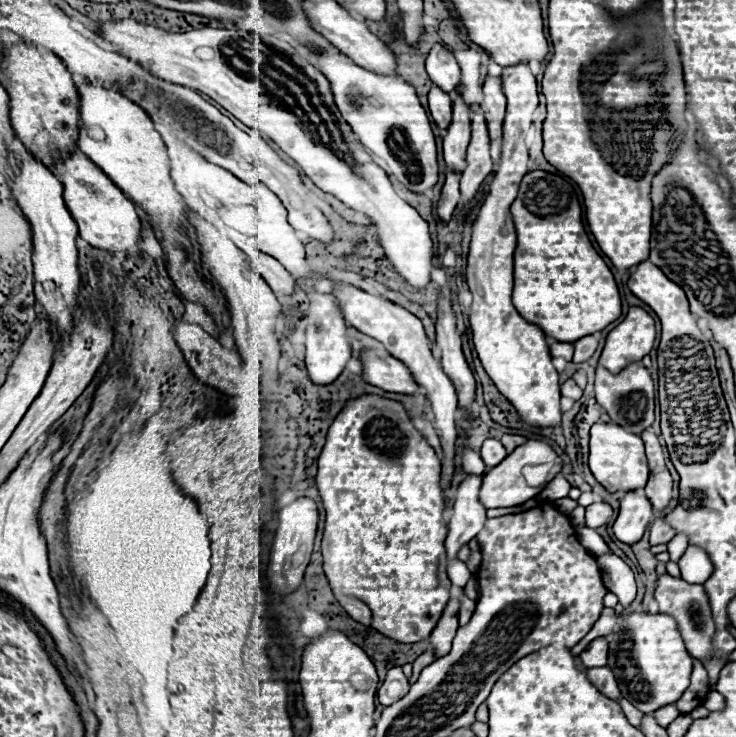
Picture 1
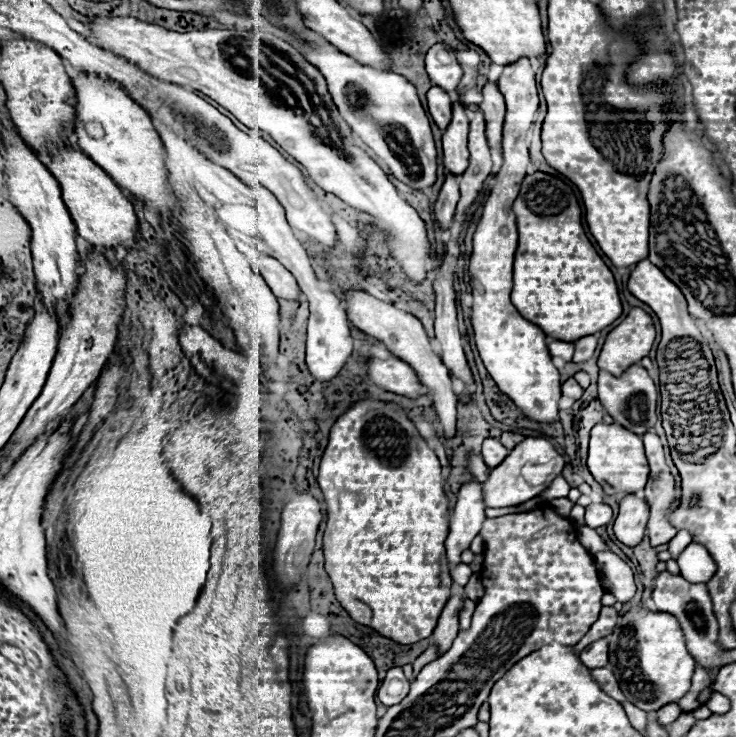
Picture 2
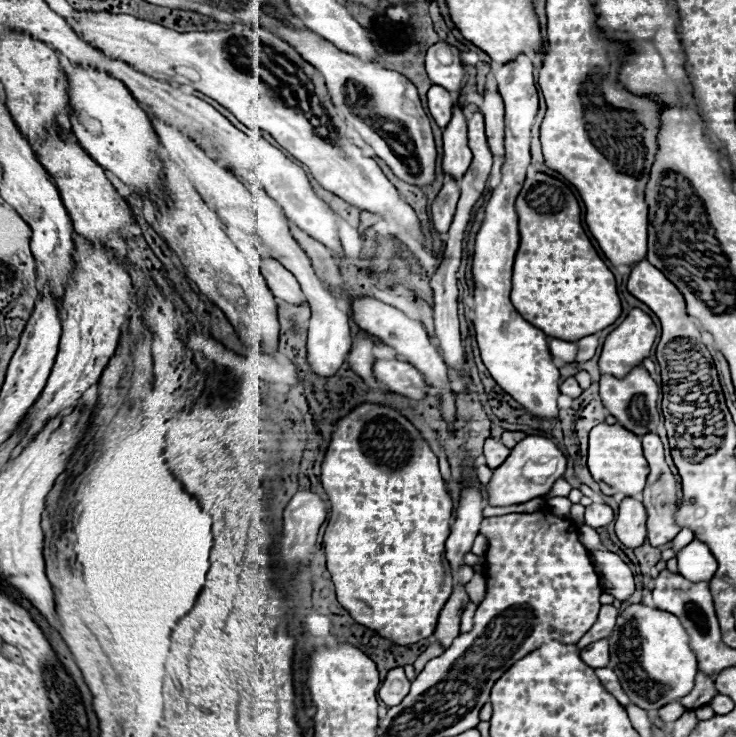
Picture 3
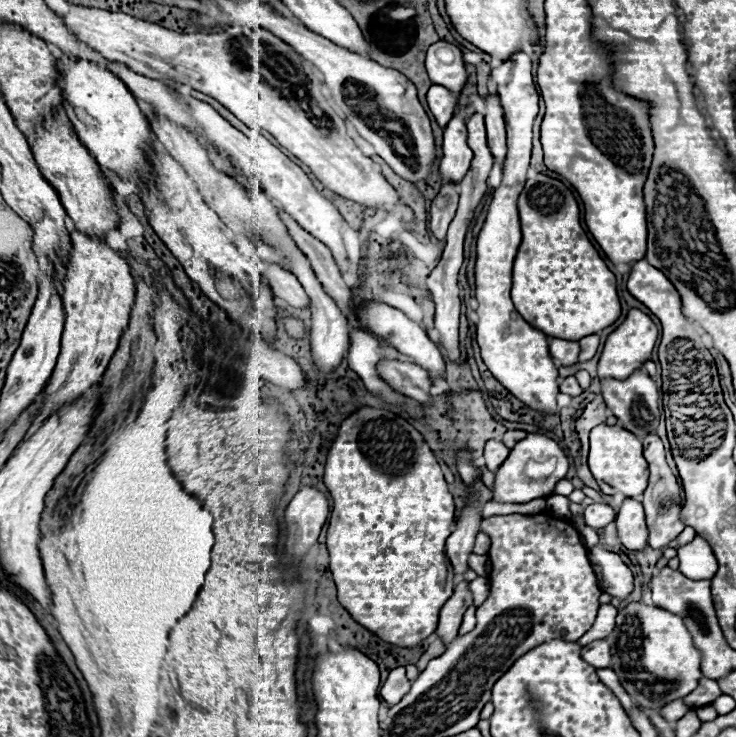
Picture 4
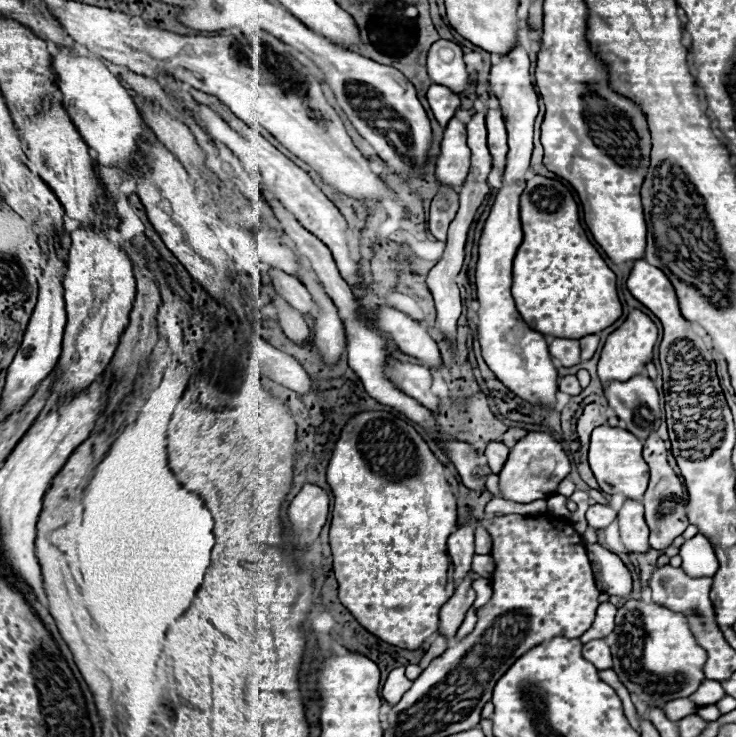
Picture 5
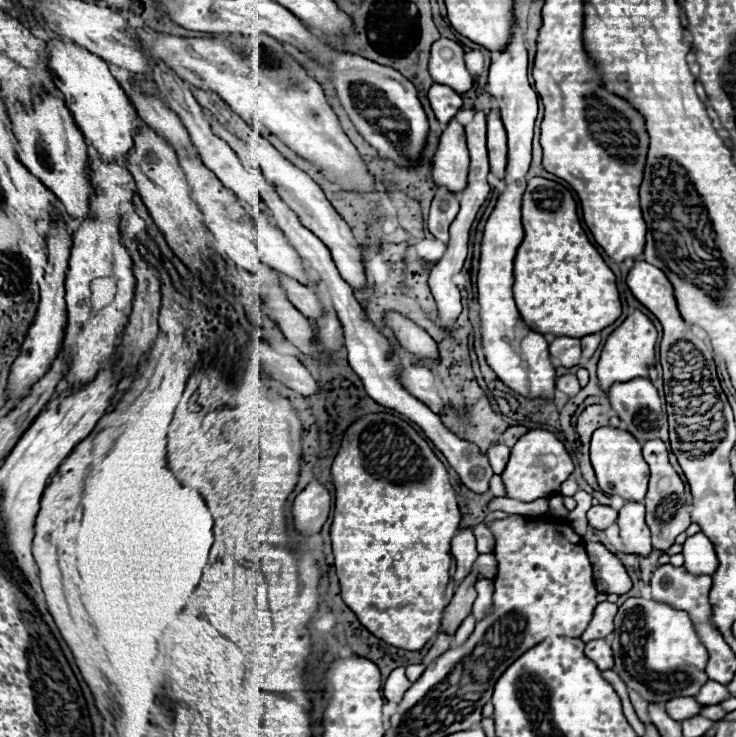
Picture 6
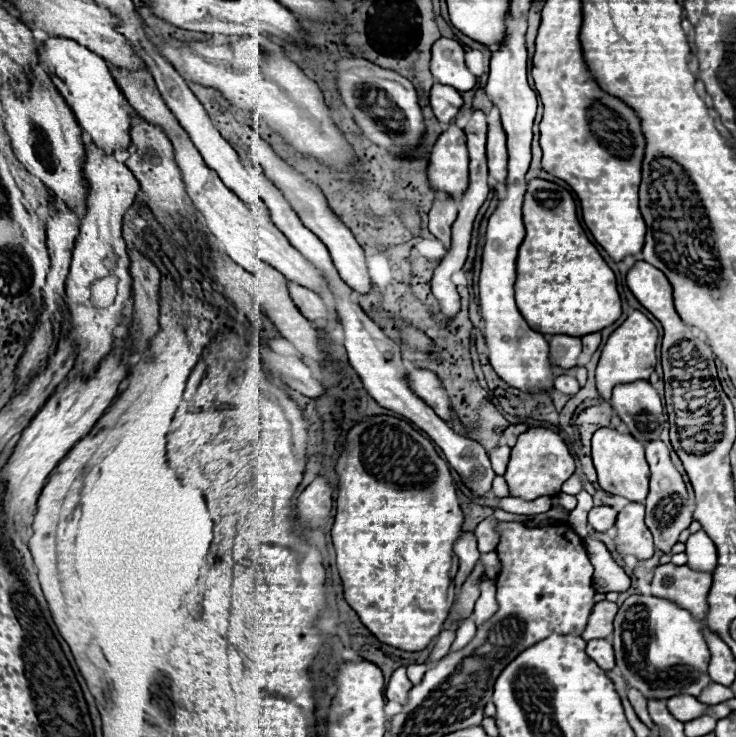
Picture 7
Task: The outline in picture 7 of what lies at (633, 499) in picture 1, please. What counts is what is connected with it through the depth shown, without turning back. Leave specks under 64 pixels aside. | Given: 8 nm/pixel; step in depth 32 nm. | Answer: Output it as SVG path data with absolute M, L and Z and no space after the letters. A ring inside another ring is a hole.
M630 502L616 520L618 526L618 552L622 558L634 556L636 560L648 560L654 556L654 540L644 524L644 506Z

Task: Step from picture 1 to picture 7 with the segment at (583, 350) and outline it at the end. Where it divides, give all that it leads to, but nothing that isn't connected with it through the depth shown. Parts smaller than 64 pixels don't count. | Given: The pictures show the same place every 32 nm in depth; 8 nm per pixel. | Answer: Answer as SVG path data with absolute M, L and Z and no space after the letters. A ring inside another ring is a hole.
M590 334L590 336L582 336L582 344L584 344L584 354L592 356L598 346L600 346L600 334Z

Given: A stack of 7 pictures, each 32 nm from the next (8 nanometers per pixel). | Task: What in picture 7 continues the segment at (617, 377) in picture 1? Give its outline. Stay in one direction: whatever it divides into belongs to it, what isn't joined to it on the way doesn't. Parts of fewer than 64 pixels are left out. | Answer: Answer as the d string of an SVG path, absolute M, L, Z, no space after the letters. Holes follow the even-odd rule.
M638 380L632 384L614 386L610 404L628 426L630 434L640 442L658 440L664 424L668 422L660 396L650 382Z

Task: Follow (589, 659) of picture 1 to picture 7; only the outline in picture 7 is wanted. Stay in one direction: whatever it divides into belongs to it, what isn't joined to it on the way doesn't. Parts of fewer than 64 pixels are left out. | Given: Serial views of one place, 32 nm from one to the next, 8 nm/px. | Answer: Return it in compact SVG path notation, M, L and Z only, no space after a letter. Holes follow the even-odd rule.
M604 638L598 640L590 640L586 646L586 654L602 668L602 670L612 670L614 668L614 652L612 652L612 644Z

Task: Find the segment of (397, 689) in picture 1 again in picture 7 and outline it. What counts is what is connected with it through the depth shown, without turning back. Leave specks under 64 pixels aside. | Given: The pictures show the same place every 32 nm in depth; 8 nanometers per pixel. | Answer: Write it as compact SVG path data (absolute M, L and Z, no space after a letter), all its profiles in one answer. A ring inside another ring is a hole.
M398 668L392 674L390 682L386 684L386 690L384 690L386 700L396 700L396 702L404 704L406 702L406 694L410 692L410 688L412 688L412 682L406 676L406 668Z

